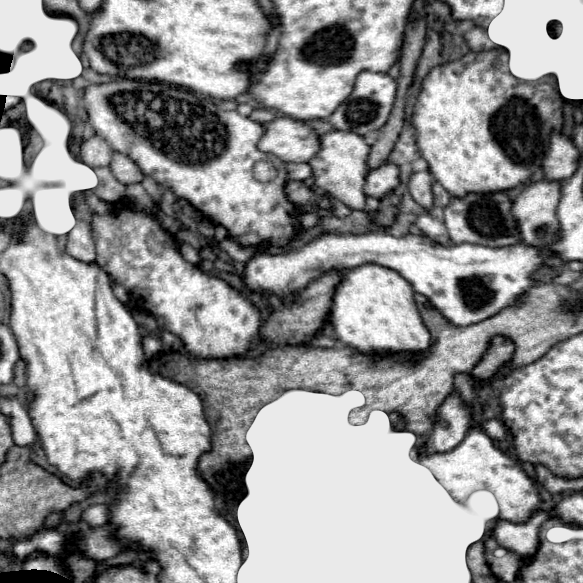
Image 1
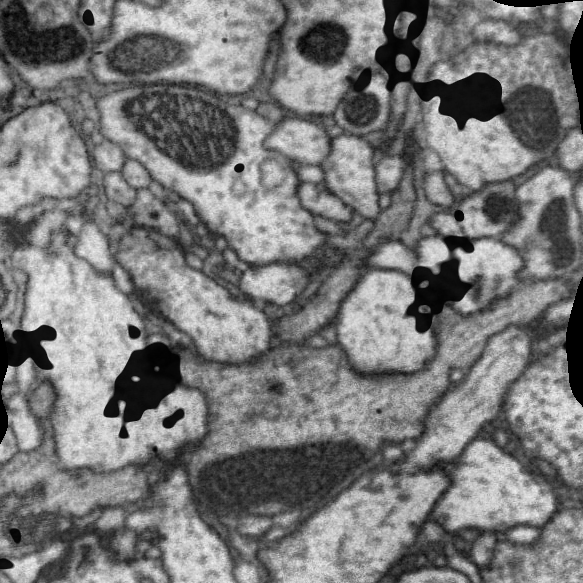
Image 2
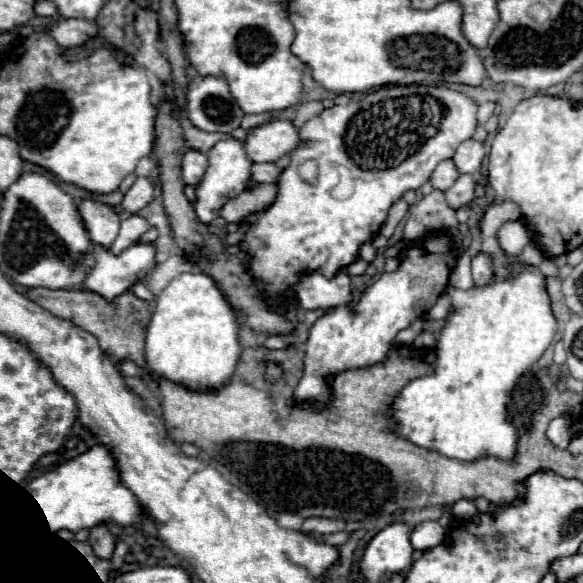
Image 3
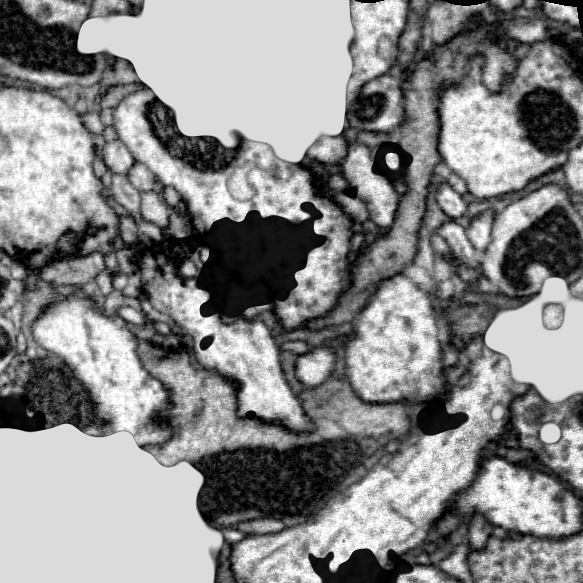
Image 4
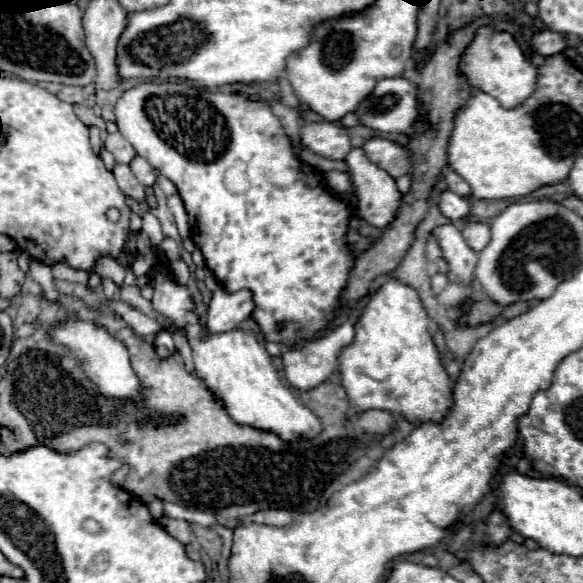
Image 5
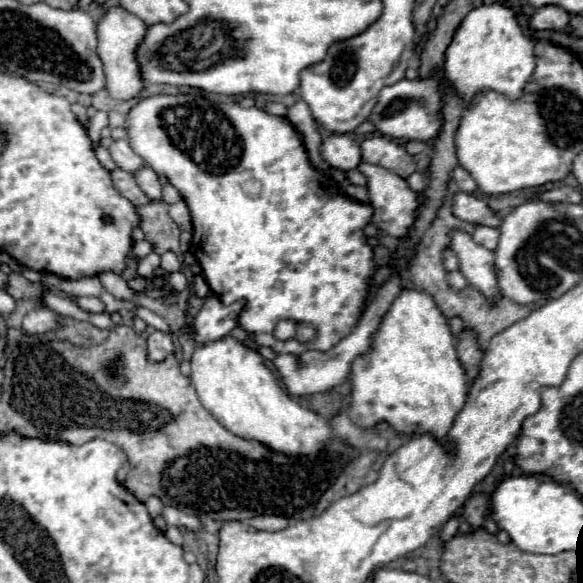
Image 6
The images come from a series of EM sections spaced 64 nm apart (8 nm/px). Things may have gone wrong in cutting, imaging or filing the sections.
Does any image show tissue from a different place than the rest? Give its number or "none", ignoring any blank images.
none

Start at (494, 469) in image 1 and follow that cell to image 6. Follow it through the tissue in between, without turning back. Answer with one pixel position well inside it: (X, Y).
(542, 517)

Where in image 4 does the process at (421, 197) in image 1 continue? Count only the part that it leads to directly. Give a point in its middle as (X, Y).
(453, 204)

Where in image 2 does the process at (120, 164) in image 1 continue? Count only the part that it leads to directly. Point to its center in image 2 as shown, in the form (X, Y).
(135, 173)

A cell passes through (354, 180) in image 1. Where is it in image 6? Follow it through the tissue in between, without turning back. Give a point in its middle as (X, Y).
(396, 208)

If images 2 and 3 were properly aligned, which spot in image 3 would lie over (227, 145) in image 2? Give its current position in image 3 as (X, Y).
(355, 145)

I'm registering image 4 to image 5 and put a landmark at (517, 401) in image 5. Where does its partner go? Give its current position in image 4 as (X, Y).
(518, 395)

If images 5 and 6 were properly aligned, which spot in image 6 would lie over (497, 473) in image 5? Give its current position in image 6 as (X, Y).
(485, 471)

